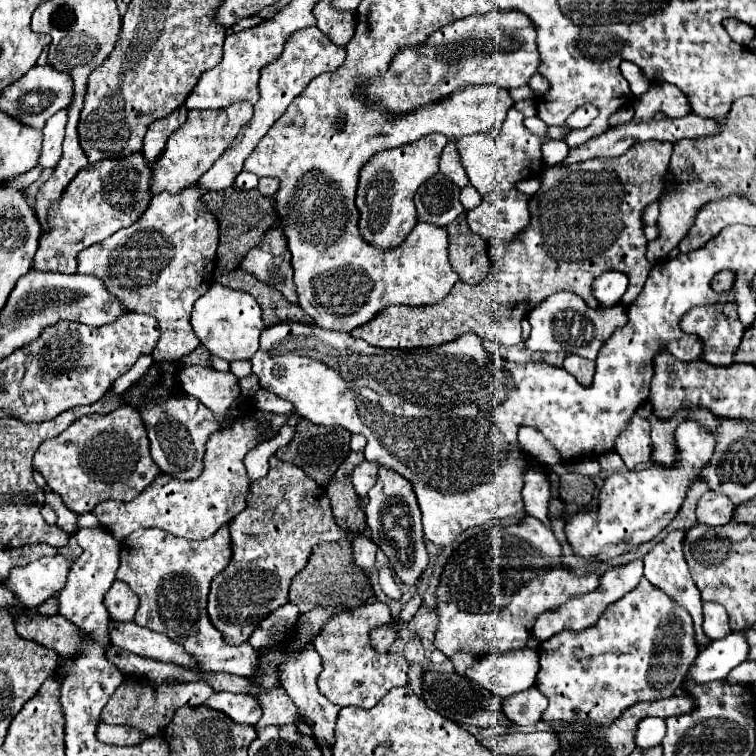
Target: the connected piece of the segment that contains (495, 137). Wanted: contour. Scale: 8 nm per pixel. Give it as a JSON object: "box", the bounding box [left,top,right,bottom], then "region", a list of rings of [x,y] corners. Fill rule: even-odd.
{"box":[456,109,542,195],"region":[[[510,109],[502,129],[490,129],[490,133],[474,133],[470,137],[456,137],[456,147],[462,159],[462,165],[468,173],[470,183],[478,189],[480,195],[488,195],[492,191],[512,189],[520,179],[540,177],[542,153],[540,139],[530,133],[524,125],[524,115],[518,109]]]}

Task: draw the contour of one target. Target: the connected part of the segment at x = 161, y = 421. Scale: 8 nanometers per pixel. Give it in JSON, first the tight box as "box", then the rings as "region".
{"box":[140,395,220,479],"region":[[[184,395],[184,397],[170,397],[170,401],[164,403],[154,401],[142,407],[140,415],[148,431],[150,455],[154,463],[160,467],[160,471],[176,479],[196,479],[204,469],[202,463],[204,445],[208,437],[220,429],[212,411],[204,403],[192,399],[190,395]]]}

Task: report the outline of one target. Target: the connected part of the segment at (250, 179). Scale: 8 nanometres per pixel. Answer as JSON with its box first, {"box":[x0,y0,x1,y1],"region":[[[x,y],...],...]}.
{"box":[234,171,258,189],"region":[[[242,171],[242,173],[240,173],[238,177],[236,177],[234,185],[236,185],[238,189],[254,189],[254,187],[258,185],[258,177],[256,177],[254,173],[248,173],[248,171]]]}

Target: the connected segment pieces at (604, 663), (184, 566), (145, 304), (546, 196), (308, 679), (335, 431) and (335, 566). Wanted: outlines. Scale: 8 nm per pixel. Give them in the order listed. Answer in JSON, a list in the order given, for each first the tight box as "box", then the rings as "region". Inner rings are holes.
[{"box":[536,579,698,727],"region":[[[640,579],[636,589],[632,593],[624,595],[620,601],[612,603],[592,629],[582,629],[582,633],[556,633],[556,637],[550,637],[548,641],[542,641],[538,645],[540,653],[540,671],[536,677],[538,691],[550,701],[548,709],[542,713],[542,723],[548,727],[604,727],[616,721],[620,713],[634,703],[642,701],[658,701],[666,699],[676,693],[676,689],[682,685],[686,671],[694,663],[698,655],[698,647],[694,641],[694,629],[690,615],[676,603],[670,601],[670,597],[664,597],[660,589],[656,589],[648,579]]]},{"box":[116,525,256,677],"region":[[[222,525],[210,539],[204,541],[184,541],[172,537],[170,533],[162,533],[162,529],[138,529],[120,543],[120,567],[116,571],[116,579],[124,581],[140,597],[140,607],[134,617],[138,625],[168,635],[172,641],[184,647],[186,653],[196,657],[198,667],[204,671],[222,671],[248,677],[254,673],[256,667],[256,651],[252,649],[252,645],[244,643],[240,647],[230,647],[230,645],[226,647],[220,631],[212,627],[206,615],[206,597],[210,581],[232,561],[232,541],[228,527],[230,525]]]},{"box":[76,185,218,361],"region":[[[192,185],[190,189],[184,189],[178,195],[170,193],[156,195],[156,199],[150,201],[148,209],[142,213],[138,221],[134,221],[130,227],[116,231],[112,237],[108,237],[108,241],[84,249],[84,253],[80,253],[76,261],[78,273],[94,275],[100,281],[104,281],[108,293],[120,297],[124,309],[156,317],[160,325],[160,343],[152,351],[152,357],[154,361],[162,359],[174,361],[200,345],[200,341],[196,341],[196,333],[192,333],[190,313],[196,299],[214,283],[216,247],[218,247],[218,221],[206,211],[204,203],[200,201],[200,187]]]},{"box":[352,141,672,349],"region":[[[644,141],[644,143],[636,143],[632,145],[632,149],[628,149],[628,153],[616,157],[616,159],[588,159],[588,161],[580,161],[580,163],[574,163],[574,165],[568,165],[568,167],[552,167],[548,169],[544,175],[542,175],[542,183],[540,183],[540,189],[532,195],[530,199],[530,223],[528,223],[528,229],[524,229],[524,233],[518,233],[516,239],[512,241],[498,241],[498,243],[492,243],[490,245],[490,263],[492,263],[492,273],[486,277],[486,285],[468,285],[464,281],[458,281],[452,291],[436,305],[422,305],[422,307],[410,307],[410,305],[392,305],[388,309],[384,309],[384,313],[380,313],[378,317],[374,317],[372,321],[368,321],[368,325],[360,325],[360,329],[354,329],[352,335],[354,337],[360,337],[364,339],[366,343],[374,345],[374,347],[384,347],[384,349],[414,349],[414,347],[430,347],[430,345],[442,345],[446,341],[452,341],[456,339],[460,333],[468,333],[468,331],[474,331],[476,335],[480,335],[482,339],[490,339],[490,341],[496,341],[496,343],[502,343],[506,347],[518,347],[518,349],[524,349],[522,345],[522,329],[520,329],[520,321],[530,313],[526,311],[528,309],[534,309],[540,301],[544,301],[548,295],[556,293],[556,291],[572,291],[580,297],[584,297],[586,303],[592,303],[594,301],[594,309],[600,307],[600,303],[596,301],[596,297],[592,299],[592,293],[590,293],[590,285],[594,281],[596,275],[600,275],[602,271],[608,271],[608,269],[616,269],[616,271],[624,271],[630,279],[630,299],[626,299],[626,303],[632,303],[634,297],[642,291],[644,287],[644,281],[648,277],[648,263],[650,269],[652,265],[646,258],[648,240],[644,237],[644,227],[642,227],[642,211],[644,207],[650,203],[650,201],[656,201],[660,197],[660,189],[664,189],[664,175],[668,171],[668,163],[670,163],[670,155],[672,155],[672,143],[662,143],[662,141]]]},{"box":[280,647,340,749],"region":[[[308,647],[304,653],[296,655],[296,657],[290,657],[282,667],[280,667],[280,681],[282,681],[282,687],[286,689],[286,693],[290,695],[290,699],[296,703],[296,707],[300,709],[300,717],[304,717],[304,723],[312,729],[312,735],[314,739],[320,743],[320,741],[328,741],[328,747],[332,749],[334,747],[334,725],[336,725],[336,717],[338,717],[338,711],[340,707],[332,705],[320,691],[318,691],[318,685],[316,685],[316,679],[320,675],[320,655]]]},{"box":[276,421,350,487],"region":[[[300,421],[296,425],[296,433],[292,441],[276,451],[276,457],[282,461],[298,465],[310,479],[314,479],[320,487],[326,487],[328,481],[334,477],[336,469],[340,463],[348,457],[350,453],[350,433],[340,427],[322,427],[322,425],[312,425],[310,421]]]},{"box":[290,537,374,613],"region":[[[346,537],[334,543],[316,545],[316,549],[312,549],[312,557],[308,559],[308,565],[292,579],[290,585],[290,603],[296,605],[300,613],[306,613],[316,605],[358,607],[364,605],[366,599],[372,595],[374,591],[370,587],[368,577],[352,563],[352,543]]]}]

